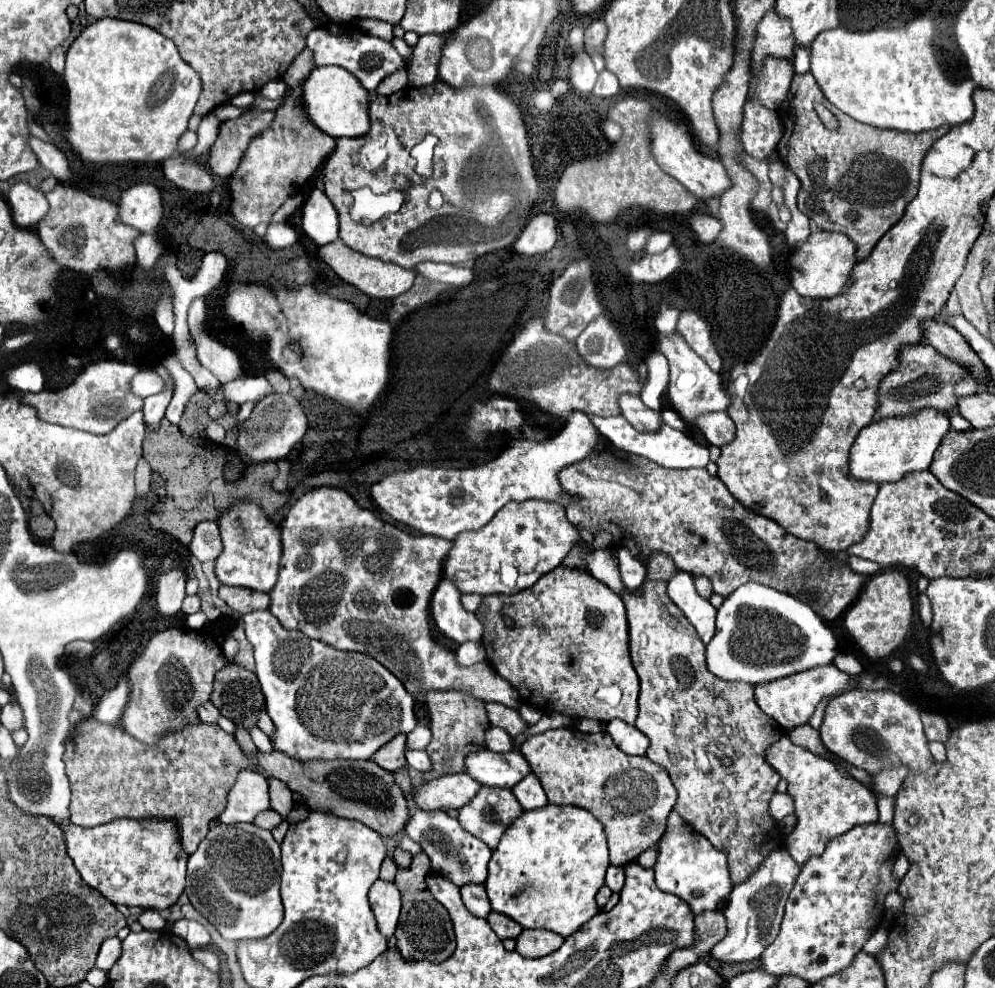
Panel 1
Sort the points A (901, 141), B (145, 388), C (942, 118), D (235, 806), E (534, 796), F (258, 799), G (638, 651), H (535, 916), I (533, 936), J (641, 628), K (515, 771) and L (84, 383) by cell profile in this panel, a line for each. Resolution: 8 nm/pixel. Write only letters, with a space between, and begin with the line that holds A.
A
B
C
D F
E
G J
H
I
K
L

